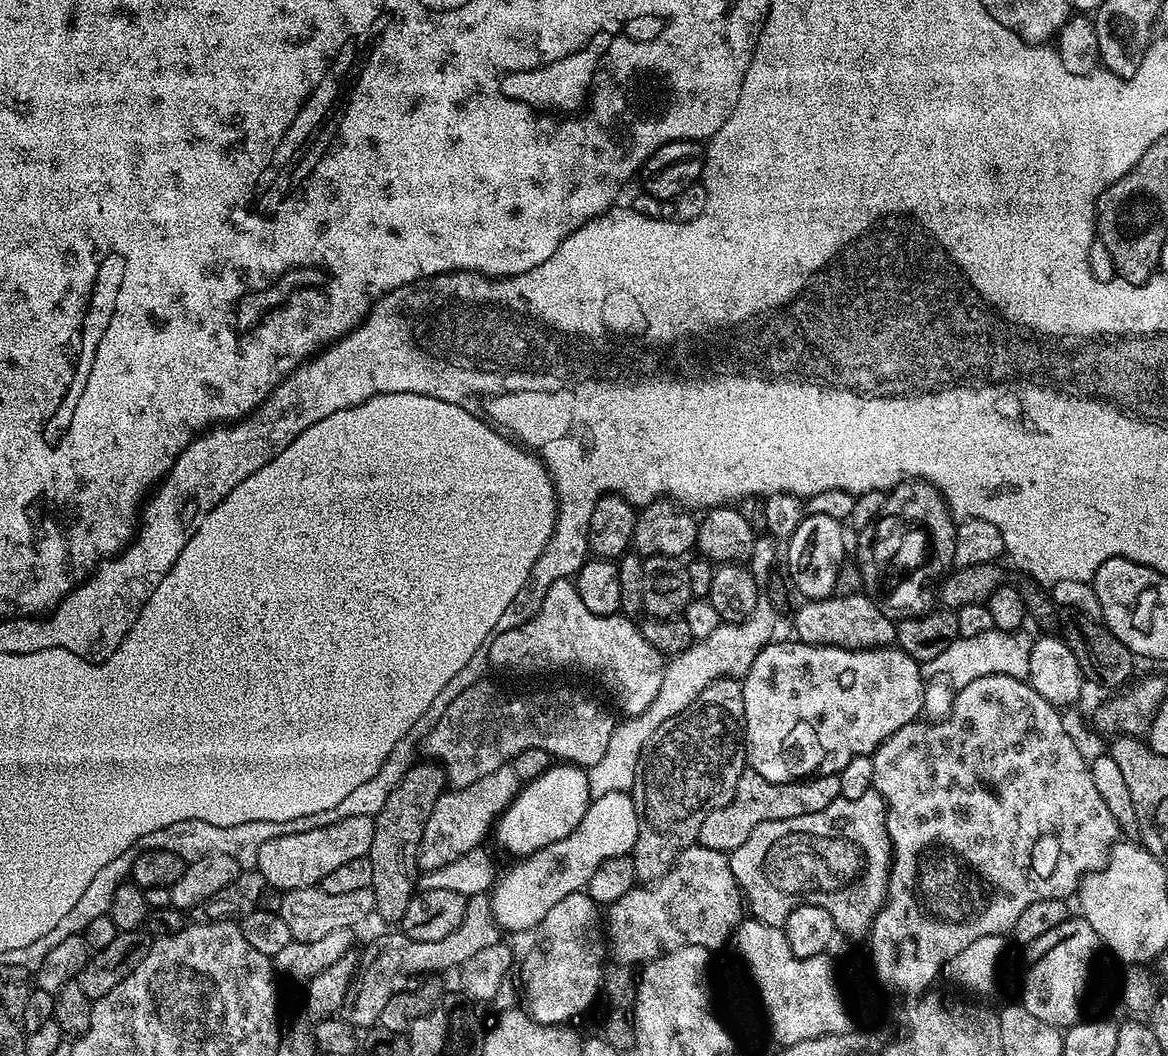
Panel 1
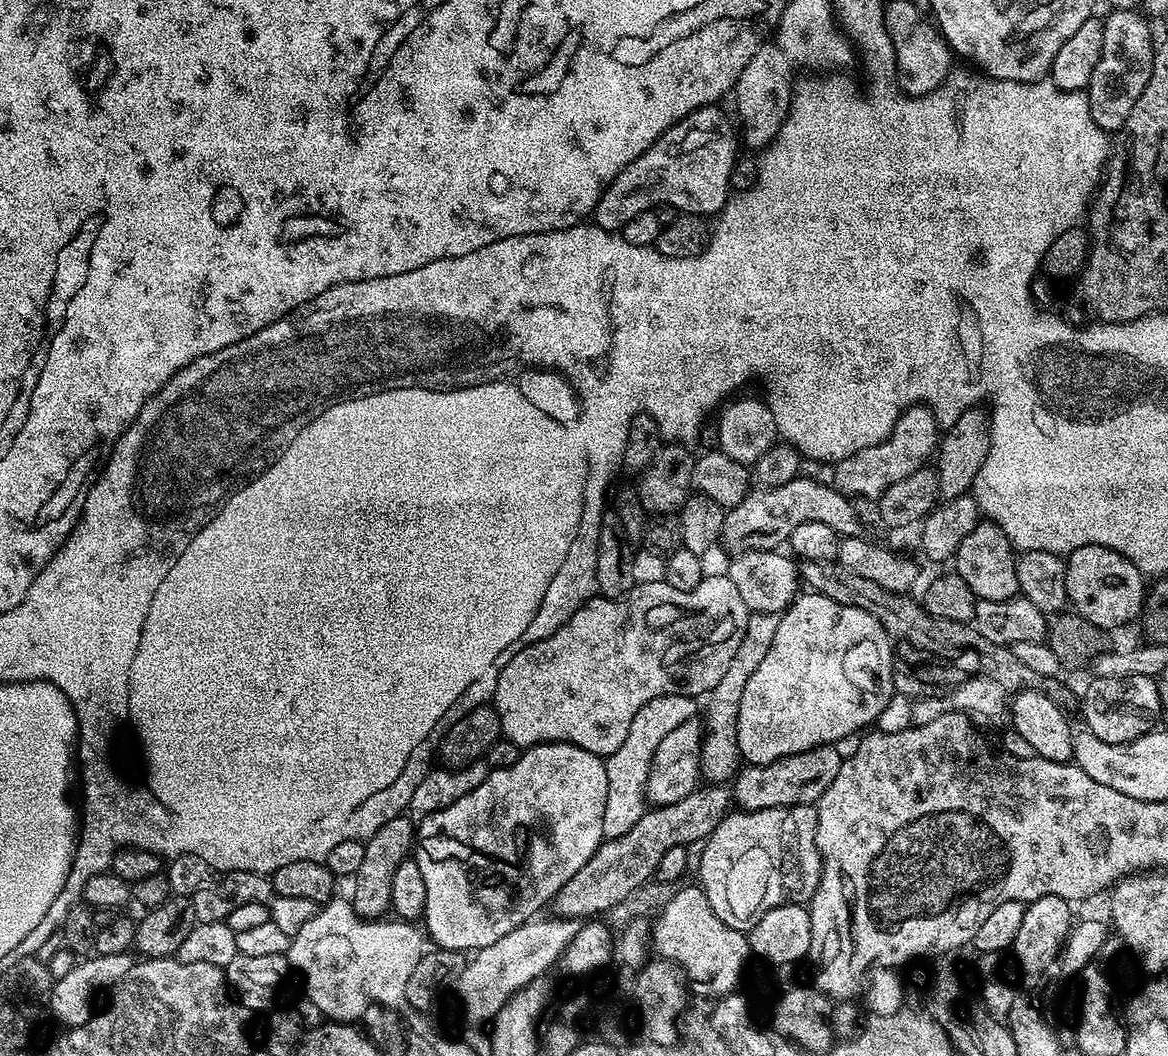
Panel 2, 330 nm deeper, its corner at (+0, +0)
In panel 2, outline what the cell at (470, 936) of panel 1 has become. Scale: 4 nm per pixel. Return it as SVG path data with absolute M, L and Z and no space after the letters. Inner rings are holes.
M712 782L697 787L696 791L686 794L686 798L681 800L649 807L642 818L626 830L626 834L601 844L590 862L586 862L586 866L582 866L582 870L578 870L578 874L562 886L562 890L558 890L556 899L550 905L551 911L556 911L553 913L557 917L575 921L580 916L596 918L600 916L599 912L611 913L623 900L629 900L641 891L648 879L651 881L655 877L658 861L666 855L666 850L671 850L673 846L699 845L707 840L718 822L728 815L733 802L731 787Z

